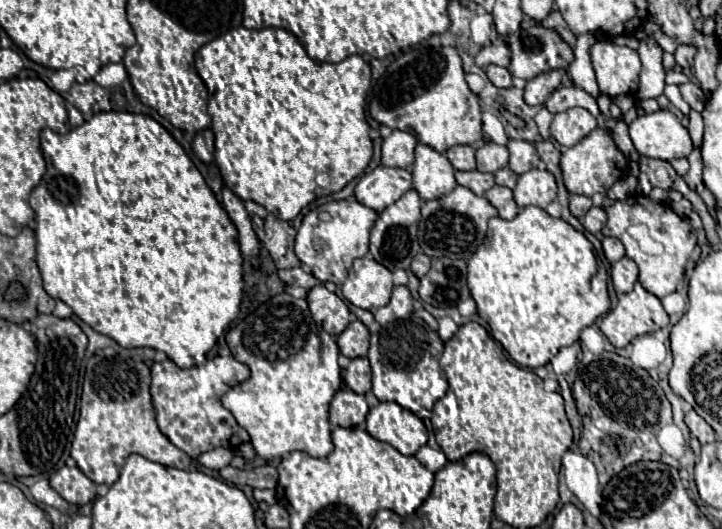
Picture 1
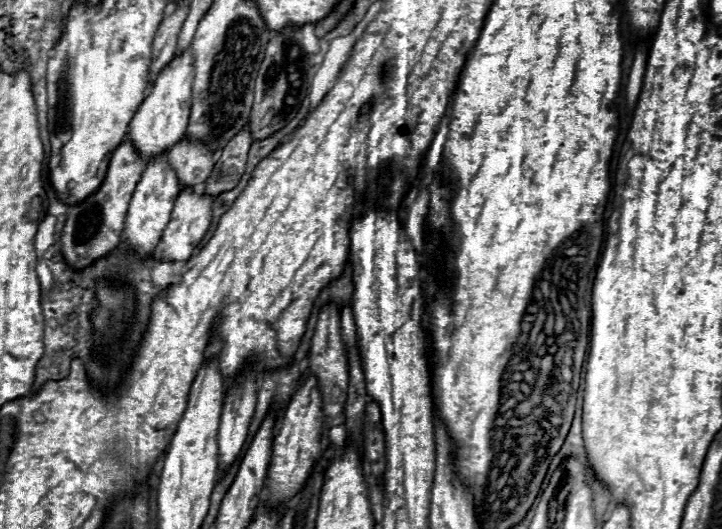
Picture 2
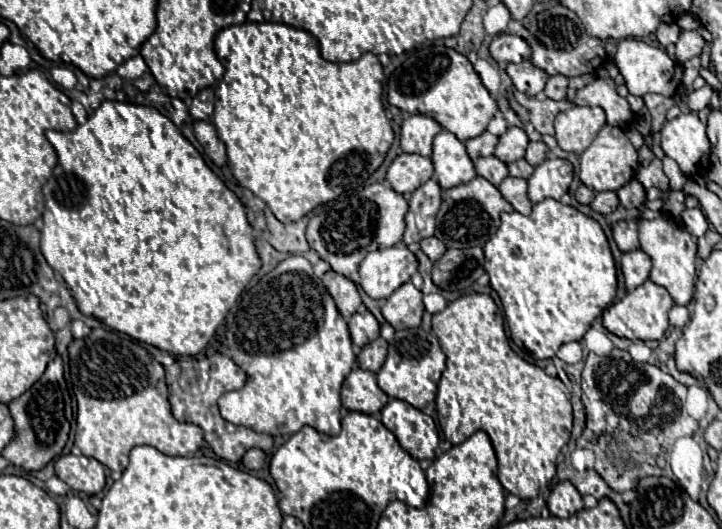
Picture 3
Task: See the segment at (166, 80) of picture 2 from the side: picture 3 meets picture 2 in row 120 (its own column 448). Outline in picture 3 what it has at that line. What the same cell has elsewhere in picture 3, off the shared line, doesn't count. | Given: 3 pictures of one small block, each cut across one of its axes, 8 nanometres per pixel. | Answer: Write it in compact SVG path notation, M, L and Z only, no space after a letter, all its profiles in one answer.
M442 130L434 138L432 162L436 168L438 184L446 190L452 186L460 186L476 178L474 162L470 160L464 142L460 142L452 132Z

